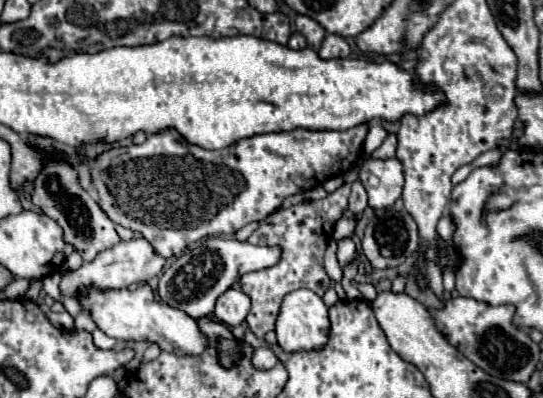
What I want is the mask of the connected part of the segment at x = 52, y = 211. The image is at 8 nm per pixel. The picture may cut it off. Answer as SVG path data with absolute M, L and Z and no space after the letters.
M49 163L41 175L37 175L37 183L33 185L33 205L39 207L47 217L51 217L65 235L65 243L73 245L75 251L83 257L83 261L93 261L101 251L117 245L121 239L115 231L115 225L101 211L97 201L79 185L79 175L73 167L65 167L65 163Z

